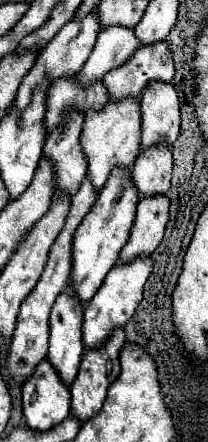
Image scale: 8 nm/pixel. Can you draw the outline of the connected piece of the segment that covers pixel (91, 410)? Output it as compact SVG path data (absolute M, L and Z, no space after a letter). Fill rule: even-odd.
M120 327L120 331L114 331L112 339L108 339L108 343L104 343L104 347L100 347L100 351L86 351L84 353L80 369L78 369L78 377L70 385L72 415L76 415L80 421L88 421L90 417L94 417L102 409L102 403L106 399L106 391L108 391L110 383L120 373L118 355L120 355L120 349L124 347L124 343L126 343L126 335L124 335L124 329Z

